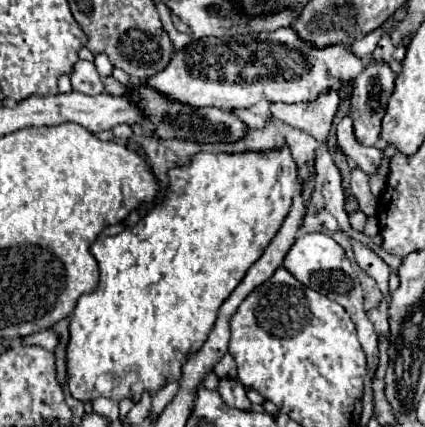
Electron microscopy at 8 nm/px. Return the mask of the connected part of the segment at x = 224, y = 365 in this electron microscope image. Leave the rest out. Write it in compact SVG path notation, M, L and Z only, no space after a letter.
M229 353L219 361L219 365L215 365L213 371L221 379L235 379L237 377L237 367L235 367L235 361L233 361L233 357Z

